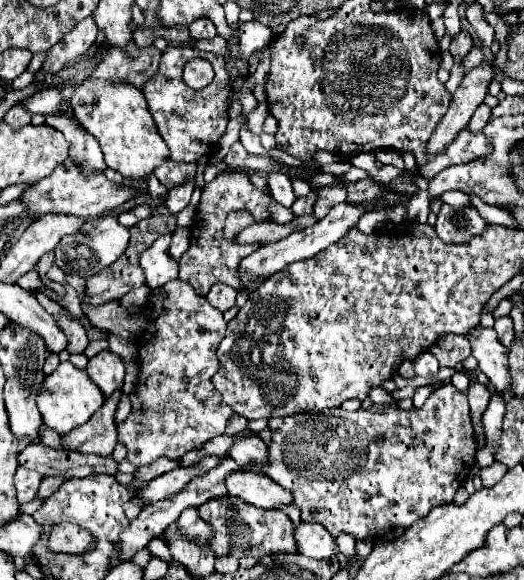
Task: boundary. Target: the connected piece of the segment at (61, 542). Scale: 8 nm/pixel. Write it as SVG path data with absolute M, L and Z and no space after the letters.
M57 524L49 536L49 548L53 552L79 554L91 544L91 534L75 524Z

